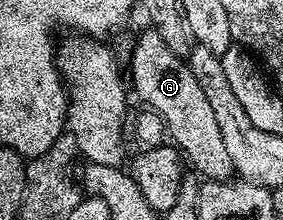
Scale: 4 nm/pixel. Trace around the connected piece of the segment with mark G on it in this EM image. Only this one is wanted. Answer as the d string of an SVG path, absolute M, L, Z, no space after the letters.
M146 28L134 42L128 82L133 93L135 90L162 117L167 132L174 137L171 138L173 145L182 151L189 165L191 162L199 170L197 173L203 179L225 182L235 177L232 155L224 144L220 127L216 125L216 115L212 112L212 104L208 104L208 96L204 96L204 88L200 88L196 76L192 76L189 65L179 54L172 52L168 44L164 44L164 36L153 28Z

